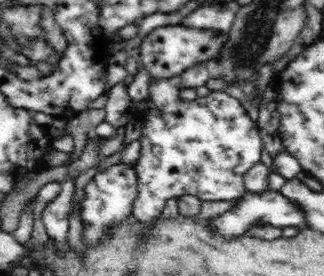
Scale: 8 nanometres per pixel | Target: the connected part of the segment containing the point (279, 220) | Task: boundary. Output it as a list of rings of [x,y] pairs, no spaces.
[[[268,191],[262,193],[246,192],[239,202],[232,209],[211,219],[211,225],[223,233],[223,237],[241,237],[255,225],[273,225],[273,227],[301,227],[305,225],[303,213],[297,205],[293,205],[287,197],[283,197],[277,191]]]

